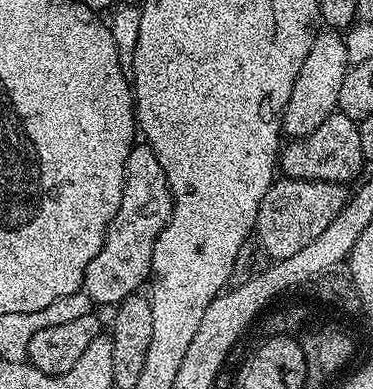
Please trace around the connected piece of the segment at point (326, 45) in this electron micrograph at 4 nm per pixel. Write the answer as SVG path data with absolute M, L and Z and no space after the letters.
M326 29L323 32L323 35L322 32L315 34L312 49L308 49L308 57L304 57L304 65L300 65L296 85L292 85L292 97L288 97L288 105L284 105L282 130L290 139L312 133L312 129L324 125L324 121L338 111L340 85L344 85L344 77L352 60L345 38L337 30Z

